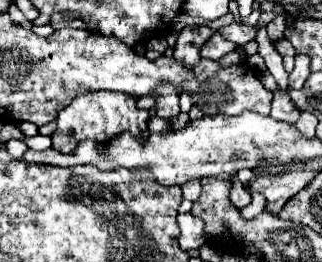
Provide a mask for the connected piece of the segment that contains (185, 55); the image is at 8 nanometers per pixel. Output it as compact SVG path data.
M186 26L178 36L174 58L178 58L178 62L186 62L186 66L196 66L200 62L200 46L206 42L206 38L210 38L210 34L214 34L214 30Z

